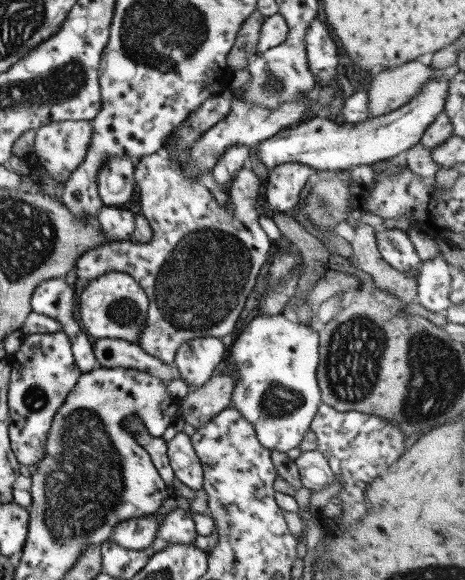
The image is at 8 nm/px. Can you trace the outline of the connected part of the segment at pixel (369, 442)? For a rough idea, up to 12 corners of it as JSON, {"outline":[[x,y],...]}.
{"outline":[[323,403],[310,429],[341,480],[342,524],[368,484],[405,452],[394,422]]}

